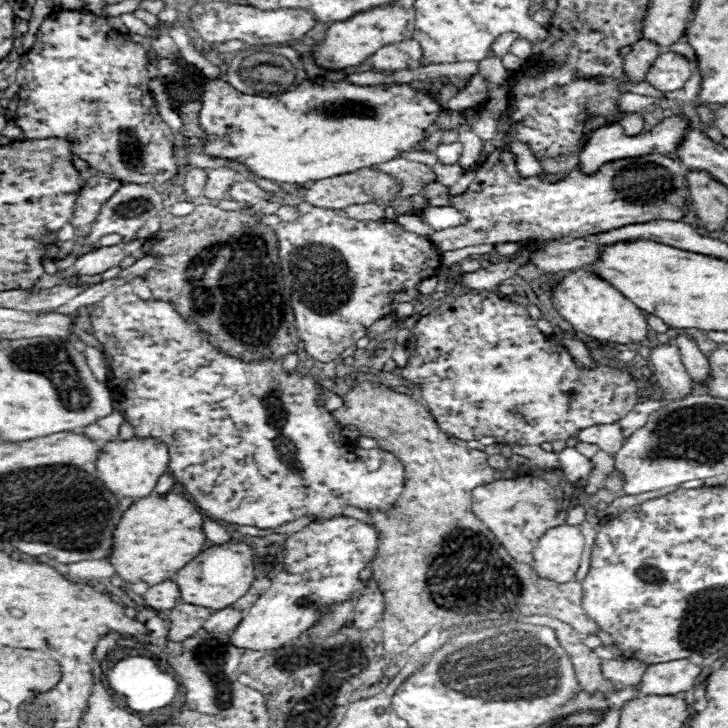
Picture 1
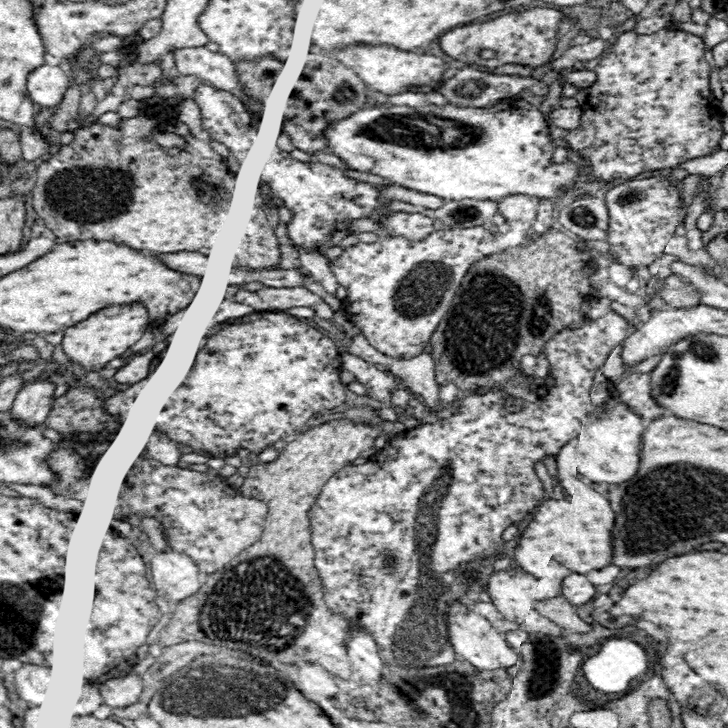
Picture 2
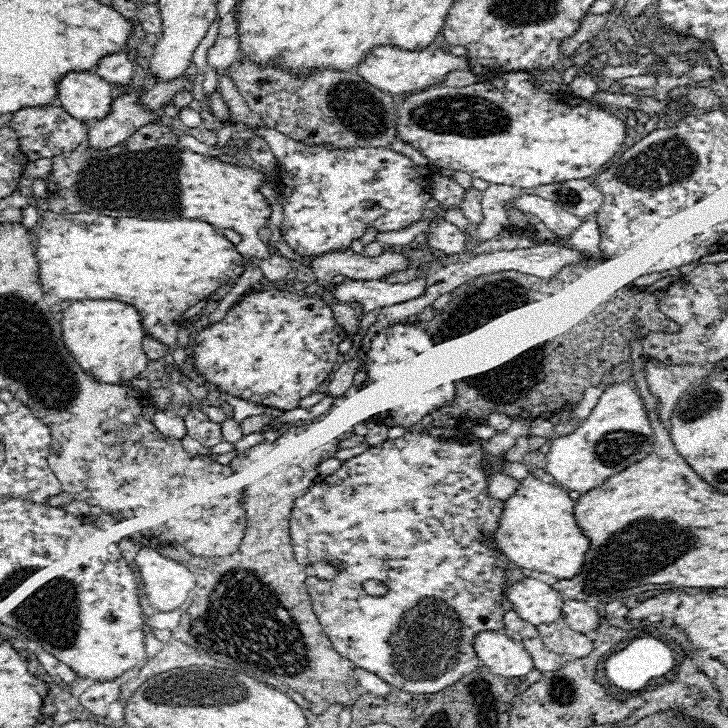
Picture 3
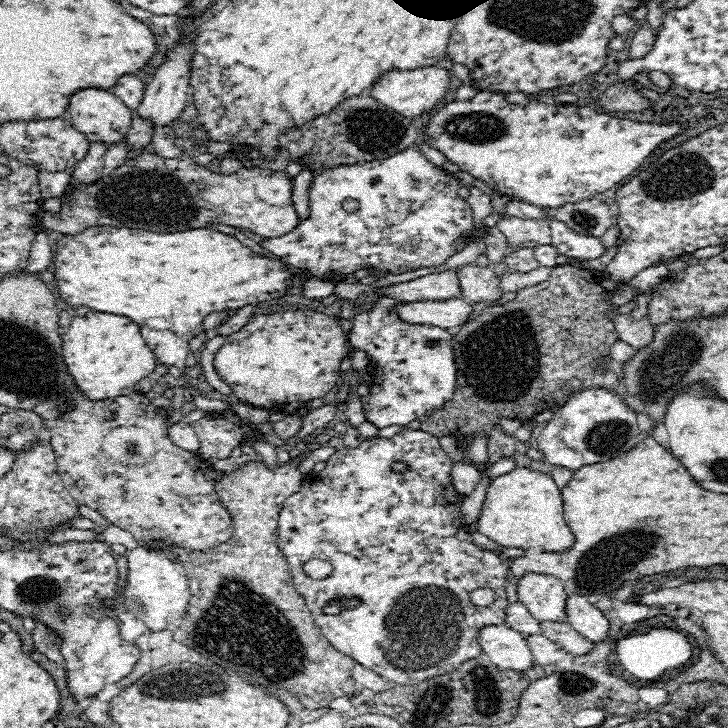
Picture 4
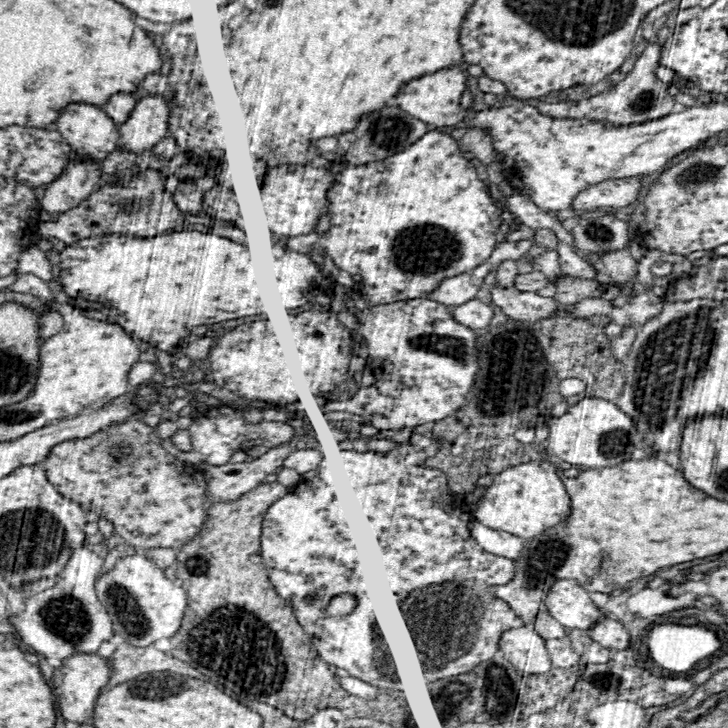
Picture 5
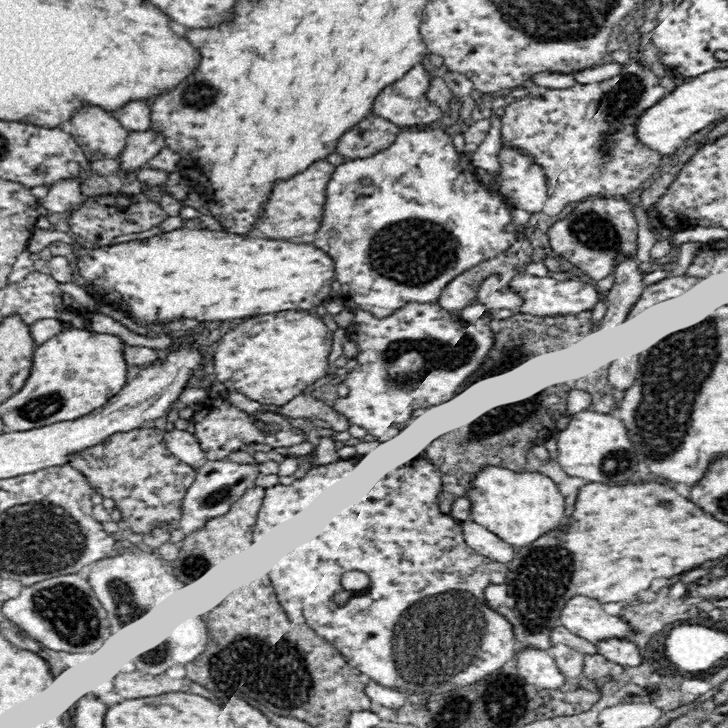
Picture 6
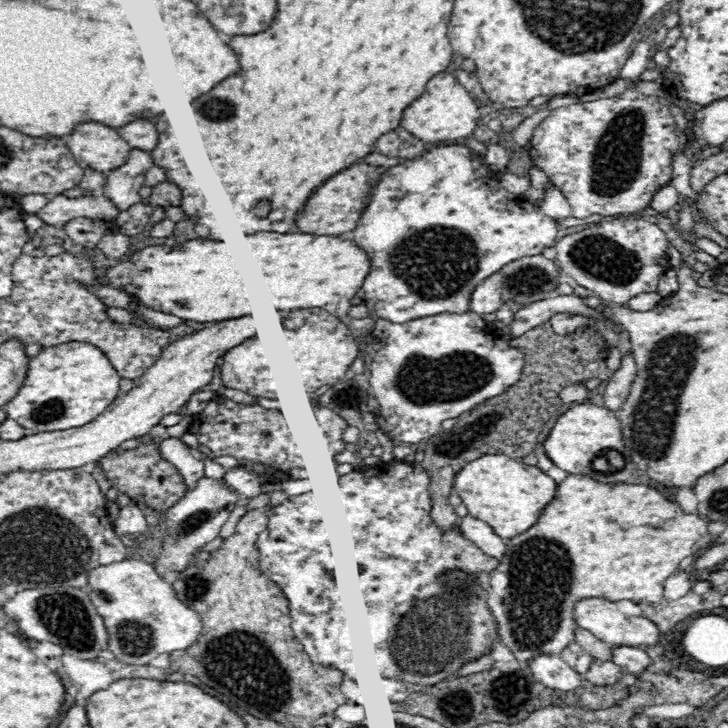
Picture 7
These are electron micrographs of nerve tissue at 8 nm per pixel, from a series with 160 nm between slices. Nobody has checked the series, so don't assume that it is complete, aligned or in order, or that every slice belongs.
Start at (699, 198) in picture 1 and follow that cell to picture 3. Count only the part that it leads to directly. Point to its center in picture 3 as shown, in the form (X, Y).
(104, 449)

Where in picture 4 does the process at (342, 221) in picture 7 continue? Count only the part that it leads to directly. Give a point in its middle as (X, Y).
(149, 193)

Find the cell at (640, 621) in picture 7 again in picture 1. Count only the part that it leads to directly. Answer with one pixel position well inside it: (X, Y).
(219, 577)

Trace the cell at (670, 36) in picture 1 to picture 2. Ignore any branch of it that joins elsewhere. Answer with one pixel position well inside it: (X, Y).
(64, 27)

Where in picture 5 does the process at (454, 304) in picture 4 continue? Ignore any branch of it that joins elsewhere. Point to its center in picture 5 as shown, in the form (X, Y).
(478, 315)

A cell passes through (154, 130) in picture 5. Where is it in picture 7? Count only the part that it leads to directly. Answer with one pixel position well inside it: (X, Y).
(122, 186)

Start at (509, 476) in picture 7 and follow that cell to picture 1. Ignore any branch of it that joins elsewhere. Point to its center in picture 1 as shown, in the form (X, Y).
(157, 534)

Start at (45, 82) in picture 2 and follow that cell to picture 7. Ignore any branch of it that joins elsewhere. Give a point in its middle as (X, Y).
(95, 146)

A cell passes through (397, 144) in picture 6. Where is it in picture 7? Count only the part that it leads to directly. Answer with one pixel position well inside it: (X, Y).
(438, 224)

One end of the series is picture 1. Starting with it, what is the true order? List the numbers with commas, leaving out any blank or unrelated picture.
1, 2, 3, 4, 5, 6, 7

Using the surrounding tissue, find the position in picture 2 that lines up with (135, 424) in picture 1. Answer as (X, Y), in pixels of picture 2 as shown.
(603, 415)

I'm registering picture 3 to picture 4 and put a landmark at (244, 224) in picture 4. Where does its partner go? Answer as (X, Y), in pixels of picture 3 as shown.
(237, 212)

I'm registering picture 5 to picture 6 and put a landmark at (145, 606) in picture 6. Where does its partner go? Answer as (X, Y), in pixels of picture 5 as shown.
(145, 614)

